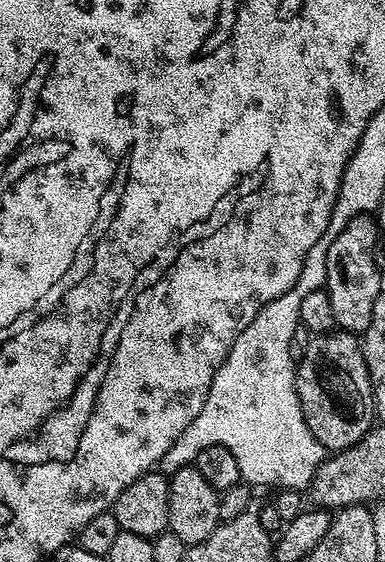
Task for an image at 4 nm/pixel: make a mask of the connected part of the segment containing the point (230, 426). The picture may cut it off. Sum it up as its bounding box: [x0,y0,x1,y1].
[157,239,327,490]

